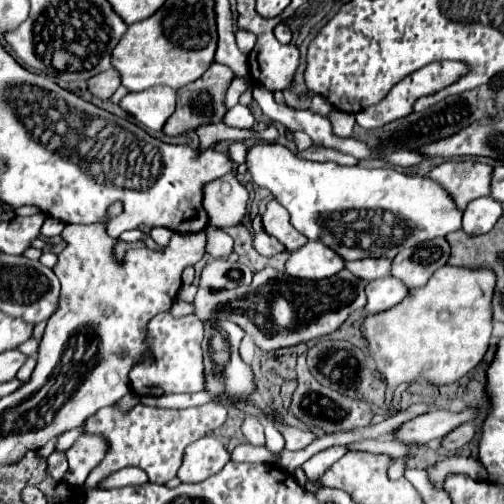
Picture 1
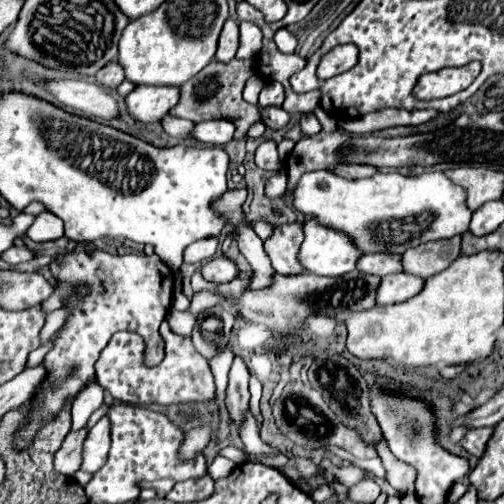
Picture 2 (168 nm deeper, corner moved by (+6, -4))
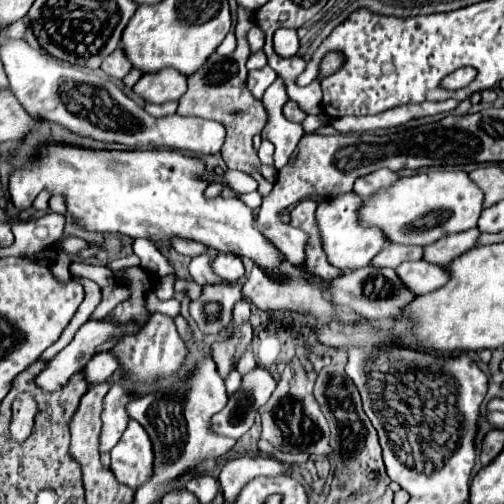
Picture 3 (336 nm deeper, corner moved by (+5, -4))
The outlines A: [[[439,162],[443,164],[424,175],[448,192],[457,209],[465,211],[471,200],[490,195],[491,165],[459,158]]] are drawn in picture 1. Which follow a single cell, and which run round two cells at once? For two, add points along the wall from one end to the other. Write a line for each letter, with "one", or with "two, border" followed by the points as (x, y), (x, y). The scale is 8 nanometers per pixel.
A: one

